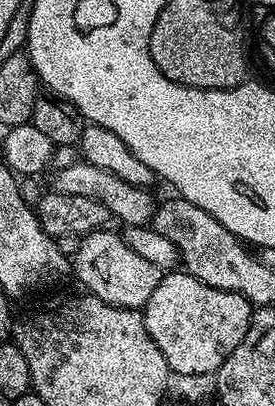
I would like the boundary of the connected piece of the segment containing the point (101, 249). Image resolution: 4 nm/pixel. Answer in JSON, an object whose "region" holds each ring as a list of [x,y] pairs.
{"region":[[[103,228],[93,230],[81,239],[79,250],[72,257],[72,274],[82,281],[86,289],[83,291],[93,297],[125,310],[141,311],[148,296],[152,296],[156,289],[156,284],[160,284],[163,271],[158,270],[156,264],[144,260],[137,252],[132,252],[119,233],[113,234],[110,228]]]}

